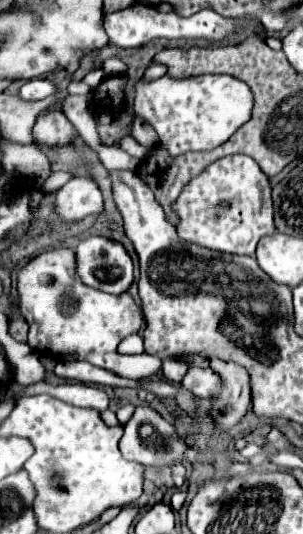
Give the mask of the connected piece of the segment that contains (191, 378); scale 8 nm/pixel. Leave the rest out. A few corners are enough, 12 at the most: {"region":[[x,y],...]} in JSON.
{"region":[[188,368],[182,386],[212,400],[222,380],[212,368]]}

